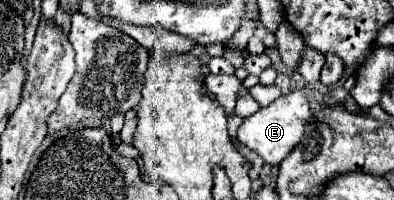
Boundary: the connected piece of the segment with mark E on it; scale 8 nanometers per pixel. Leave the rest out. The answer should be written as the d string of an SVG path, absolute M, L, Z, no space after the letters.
M294 90L286 96L276 98L272 104L260 108L250 118L244 118L242 126L238 128L238 142L258 152L264 158L264 162L278 166L292 152L292 146L296 146L302 138L308 118L312 118L312 112L306 102L306 96L302 90Z

